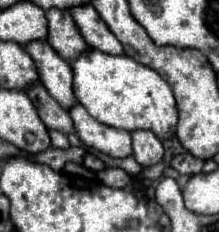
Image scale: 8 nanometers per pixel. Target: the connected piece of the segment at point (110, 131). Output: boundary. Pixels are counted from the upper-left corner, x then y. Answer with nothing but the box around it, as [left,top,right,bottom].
[69,103,131,157]

